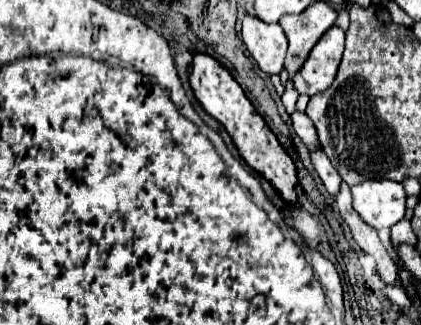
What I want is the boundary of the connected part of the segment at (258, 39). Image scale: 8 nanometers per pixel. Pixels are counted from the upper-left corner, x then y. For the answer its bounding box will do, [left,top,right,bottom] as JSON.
[243,16,287,74]

